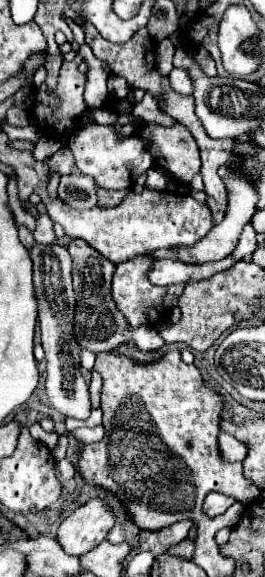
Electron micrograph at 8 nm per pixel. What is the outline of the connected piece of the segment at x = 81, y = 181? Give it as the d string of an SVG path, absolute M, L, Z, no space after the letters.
M61 176L59 198L75 210L91 210L97 206L95 180L91 176Z

